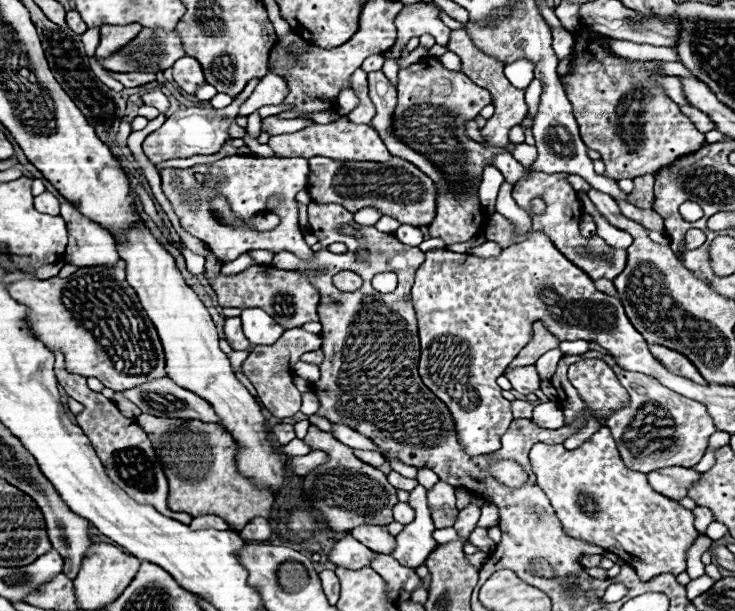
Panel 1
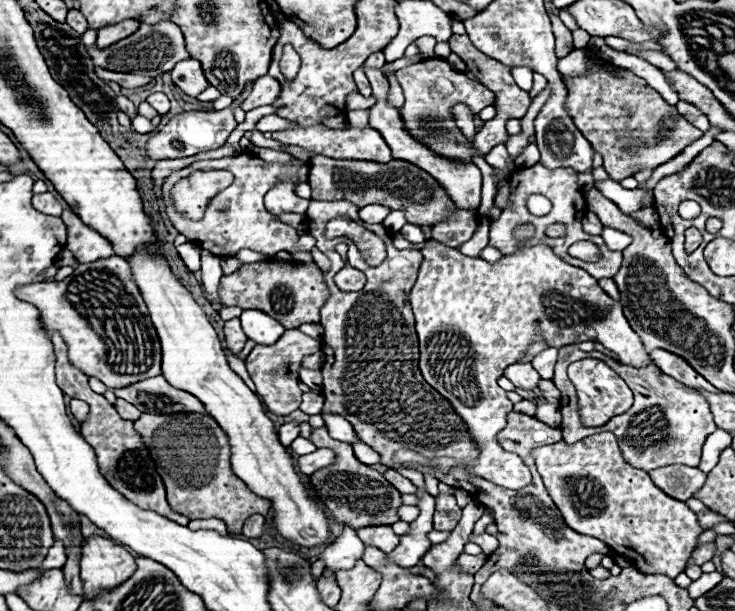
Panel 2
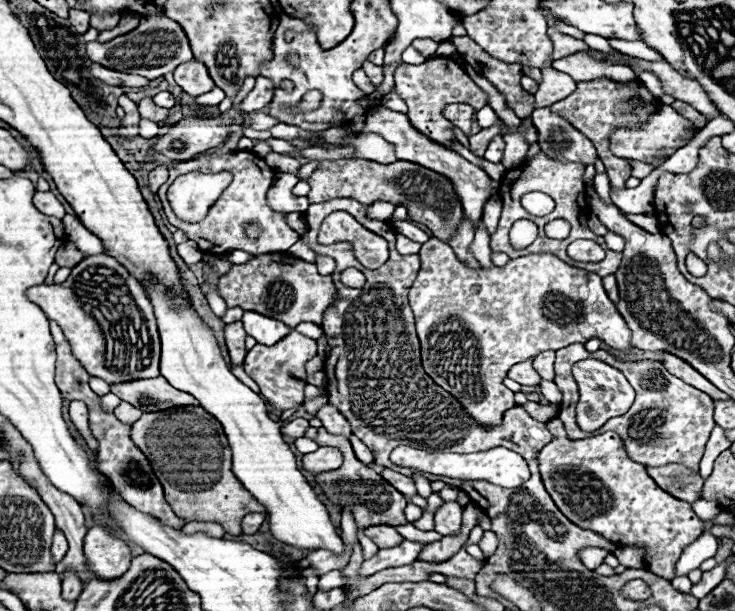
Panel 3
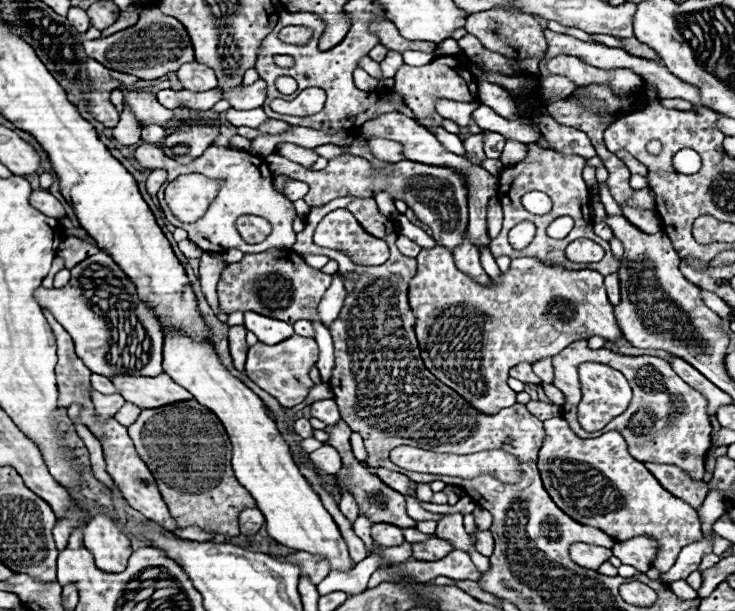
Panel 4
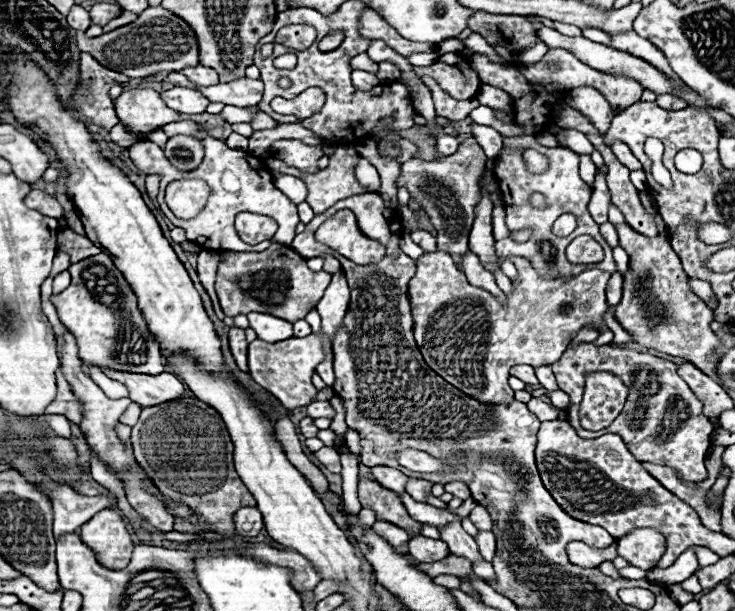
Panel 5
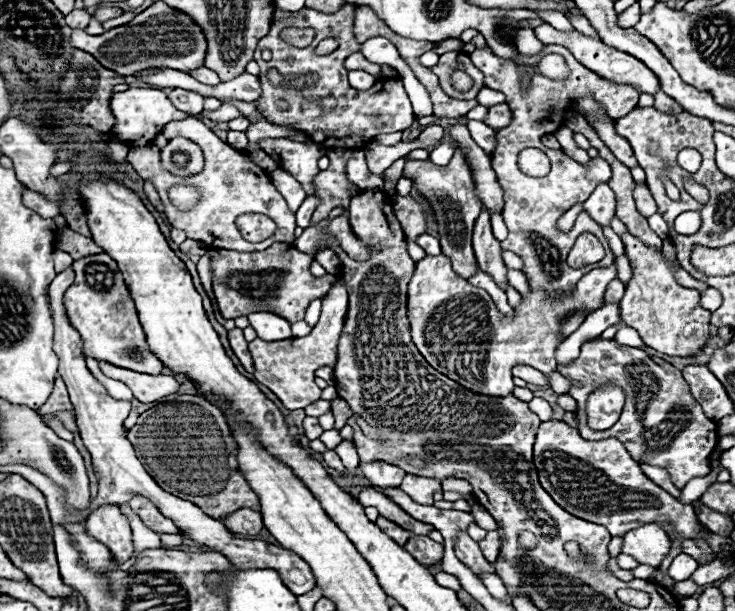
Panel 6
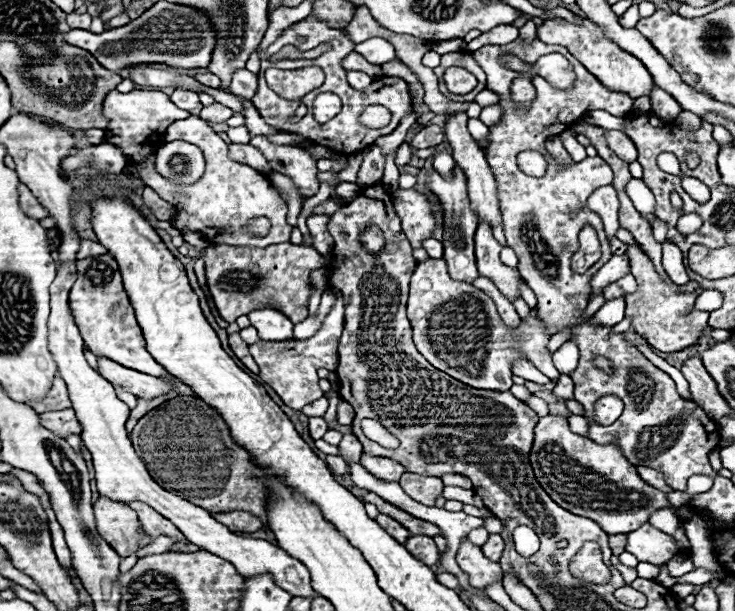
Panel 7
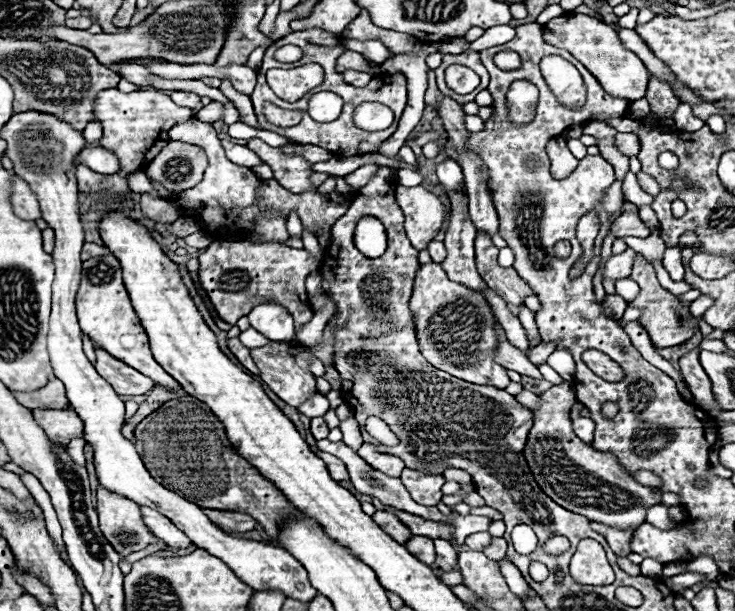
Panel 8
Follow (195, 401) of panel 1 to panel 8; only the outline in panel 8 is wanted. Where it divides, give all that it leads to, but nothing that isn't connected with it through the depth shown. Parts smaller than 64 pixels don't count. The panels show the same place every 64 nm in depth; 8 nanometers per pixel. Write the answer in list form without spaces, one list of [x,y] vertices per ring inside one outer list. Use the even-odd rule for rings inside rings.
[[[96,348],[96,370],[100,376],[104,376],[104,380],[112,384],[118,394],[124,396],[142,396],[156,388],[152,378],[136,372],[134,368],[128,368],[124,362],[112,358],[100,348]]]

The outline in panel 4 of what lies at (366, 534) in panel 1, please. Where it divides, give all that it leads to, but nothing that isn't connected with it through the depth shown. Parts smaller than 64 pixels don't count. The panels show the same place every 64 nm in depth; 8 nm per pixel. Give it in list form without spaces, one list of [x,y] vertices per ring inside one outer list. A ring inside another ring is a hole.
[[[372,524],[372,538],[378,546],[392,546],[392,544],[402,544],[404,536],[398,526],[392,524]]]

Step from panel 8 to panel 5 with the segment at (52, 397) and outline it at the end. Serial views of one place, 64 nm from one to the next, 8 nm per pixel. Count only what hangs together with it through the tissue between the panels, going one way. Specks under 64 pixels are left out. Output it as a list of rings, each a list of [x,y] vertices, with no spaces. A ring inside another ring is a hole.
[[[62,368],[56,370],[56,400],[48,406],[48,414],[64,414],[72,422],[82,422],[82,406],[80,400],[74,396],[72,386],[62,374]]]

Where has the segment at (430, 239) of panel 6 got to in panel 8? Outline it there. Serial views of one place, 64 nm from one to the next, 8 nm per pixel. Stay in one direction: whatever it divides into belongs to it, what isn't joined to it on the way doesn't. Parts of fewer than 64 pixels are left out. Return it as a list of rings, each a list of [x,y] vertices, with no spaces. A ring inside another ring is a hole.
[[[432,240],[432,242],[428,244],[426,250],[430,252],[430,256],[432,256],[434,262],[444,262],[444,258],[446,258],[446,250],[444,250],[444,244],[442,244],[442,242]]]

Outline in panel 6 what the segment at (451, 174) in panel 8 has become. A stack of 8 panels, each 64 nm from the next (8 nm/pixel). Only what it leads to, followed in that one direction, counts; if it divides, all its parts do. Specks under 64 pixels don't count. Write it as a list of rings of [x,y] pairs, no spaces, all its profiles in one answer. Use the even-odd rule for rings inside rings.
[[[440,140],[440,142],[434,146],[434,150],[430,152],[430,160],[432,160],[434,164],[438,164],[438,166],[444,166],[444,164],[448,164],[448,160],[452,158],[454,150],[456,150],[456,144],[454,144],[452,140]]]

